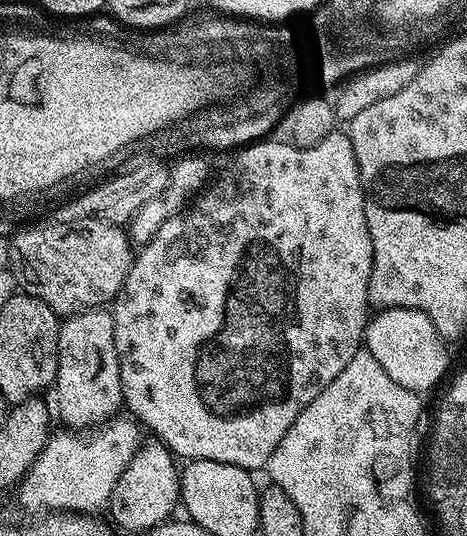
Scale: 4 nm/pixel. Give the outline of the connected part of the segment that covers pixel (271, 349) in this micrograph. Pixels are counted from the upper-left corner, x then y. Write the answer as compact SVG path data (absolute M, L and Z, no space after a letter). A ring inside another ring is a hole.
M336 132L325 136L325 140L313 144L313 148L292 146L286 140L267 141L271 140L256 140L242 147L234 155L236 158L216 178L214 175L210 185L190 205L161 224L157 236L136 253L129 276L113 303L115 347L126 413L146 429L148 426L155 433L152 435L176 459L217 460L252 472L266 467L297 416L301 416L303 409L313 404L323 389L341 376L345 364L349 364L364 345L369 321L367 293L373 268L373 240L365 220L363 185L350 133Z

